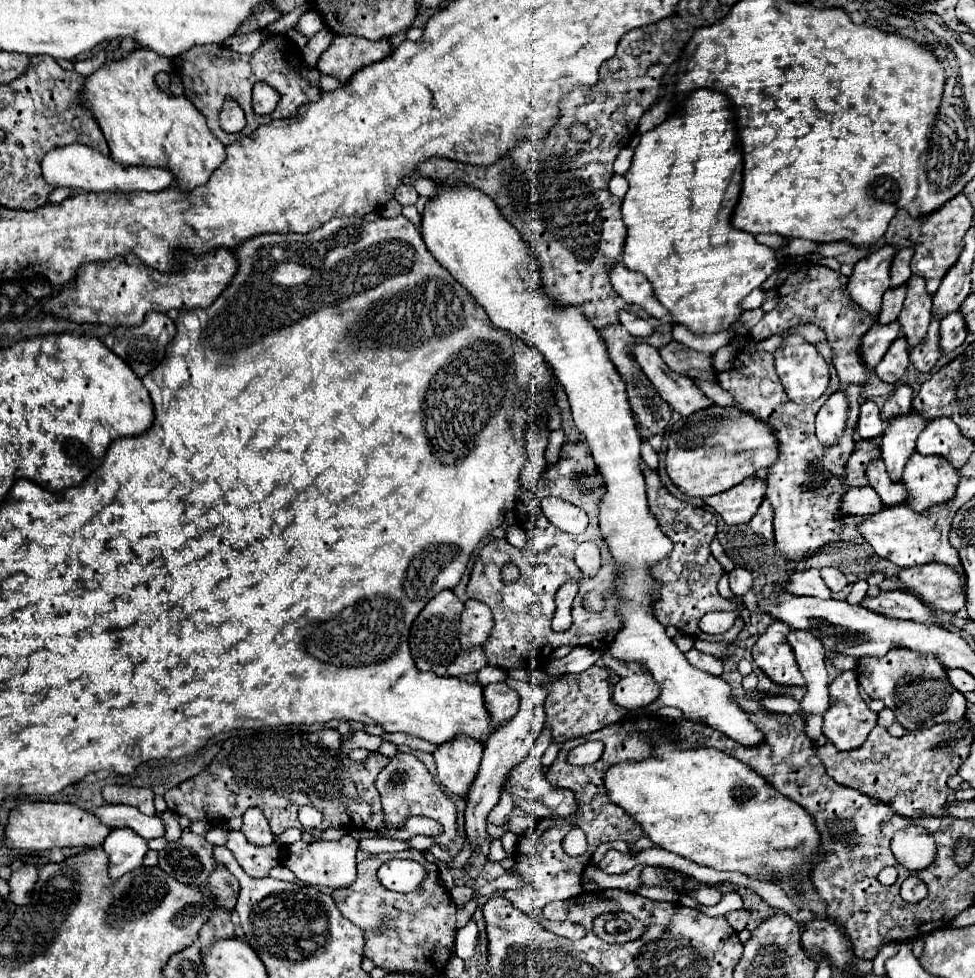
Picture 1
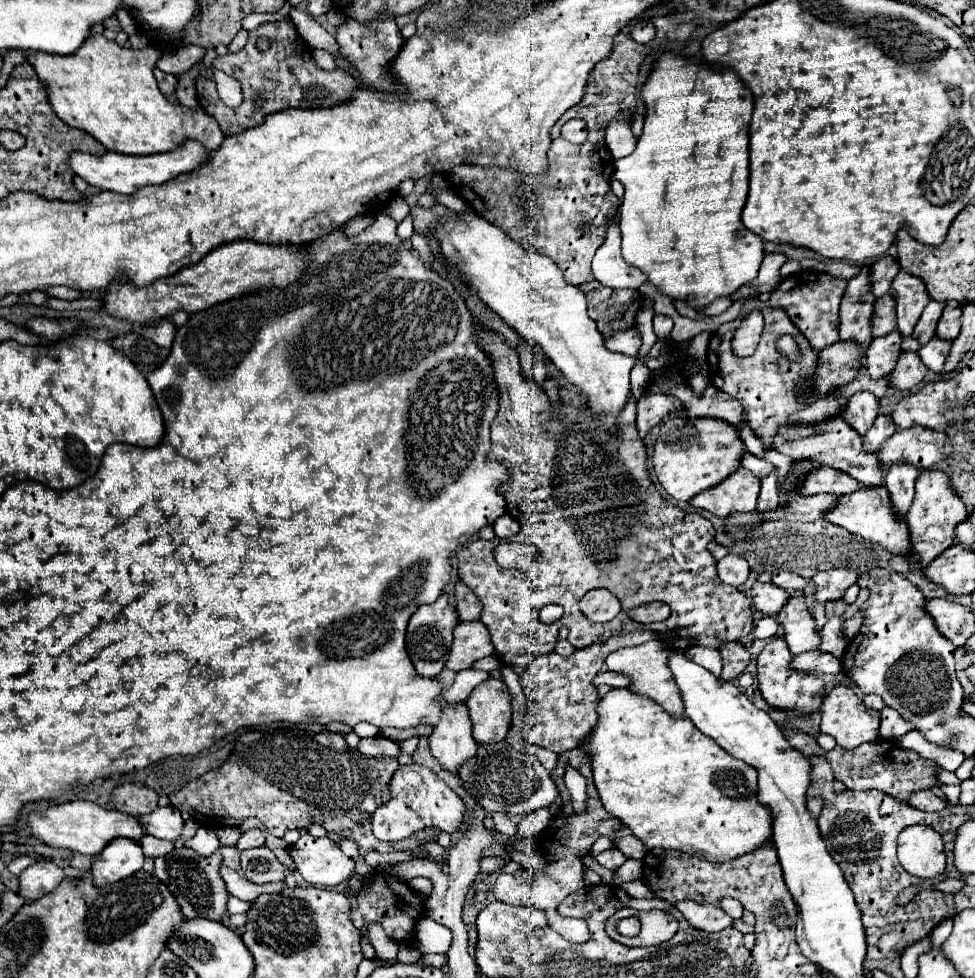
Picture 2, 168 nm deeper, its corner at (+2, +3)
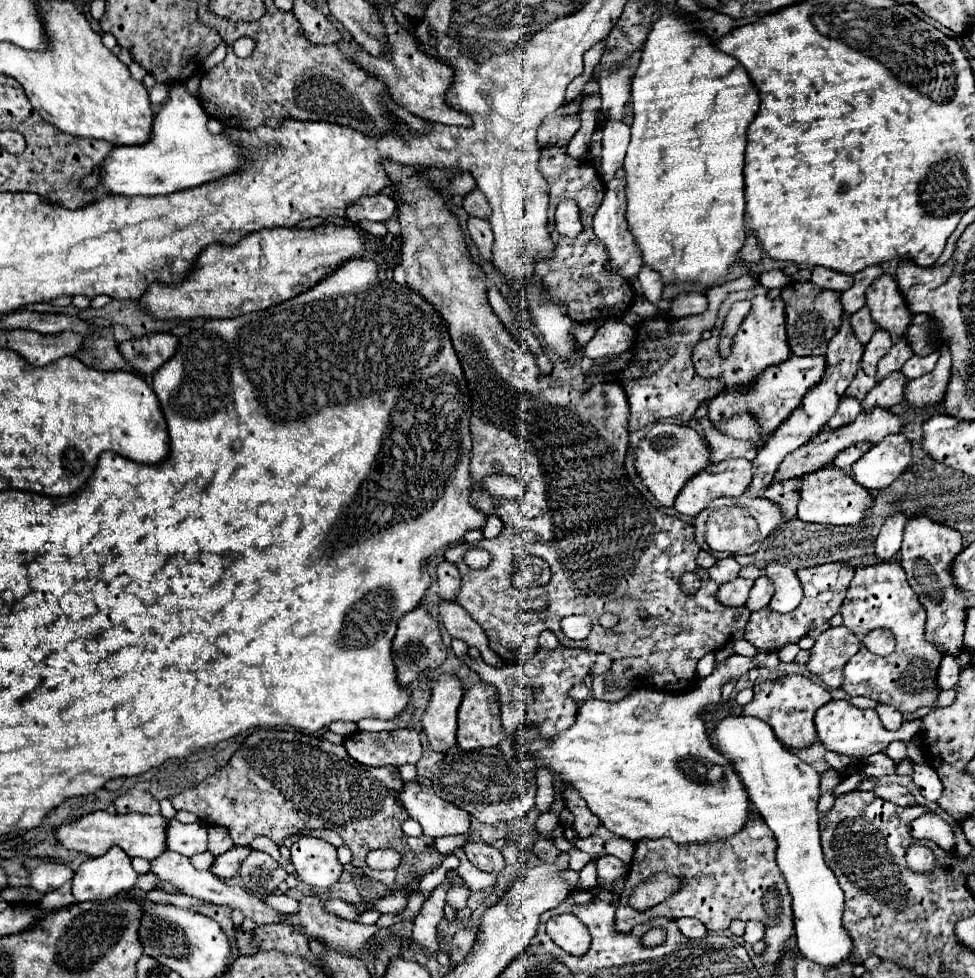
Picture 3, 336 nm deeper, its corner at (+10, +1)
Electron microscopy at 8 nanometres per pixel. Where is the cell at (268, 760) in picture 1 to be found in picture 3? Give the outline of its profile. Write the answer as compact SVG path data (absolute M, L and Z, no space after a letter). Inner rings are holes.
M259 730L245 738L243 746L233 754L229 764L219 770L219 774L207 776L195 788L189 788L169 800L175 810L193 812L203 824L209 822L209 824L225 826L237 846L249 846L257 834L263 834L271 838L277 846L281 846L287 834L297 834L301 830L317 830L317 828L335 830L343 838L345 846L351 850L353 854L351 864L355 868L361 868L363 874L387 884L389 890L409 888L409 892L413 892L417 888L417 880L423 874L441 866L443 856L435 850L433 838L427 838L427 836L409 838L403 834L401 822L407 820L407 812L399 800L401 784L403 782L397 768L393 766L371 768L365 764L357 764L353 758L349 758L343 746L331 744L329 740L321 736L301 734L297 730L289 730L289 732L287 730ZM379 848L391 848L401 854L401 864L399 868L395 868L395 872L383 872L383 870L379 872L367 866L365 856L371 850L379 850Z

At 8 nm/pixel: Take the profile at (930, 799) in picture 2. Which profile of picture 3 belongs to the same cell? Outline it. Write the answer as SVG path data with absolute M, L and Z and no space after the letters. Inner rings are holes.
M875 784L873 792L879 798L889 800L889 802L893 802L897 806L913 806L913 804L917 804L915 796L907 788L899 786L899 784Z

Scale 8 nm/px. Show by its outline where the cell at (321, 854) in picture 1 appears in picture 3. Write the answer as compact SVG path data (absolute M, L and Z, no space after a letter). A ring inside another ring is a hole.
M299 836L299 840L293 842L293 846L289 850L291 850L291 862L297 870L297 878L301 882L305 882L309 886L323 886L323 888L329 888L335 882L339 882L339 876L343 872L343 864L337 858L335 846L323 842L315 836Z

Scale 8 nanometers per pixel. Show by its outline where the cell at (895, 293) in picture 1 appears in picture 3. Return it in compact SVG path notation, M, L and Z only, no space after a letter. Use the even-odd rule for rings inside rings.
M863 306L859 312L855 312L851 316L851 326L853 326L853 332L855 332L857 340L863 342L863 344L867 344L869 338L873 336L873 332L877 330L877 324L873 322L871 312L869 312L867 306Z

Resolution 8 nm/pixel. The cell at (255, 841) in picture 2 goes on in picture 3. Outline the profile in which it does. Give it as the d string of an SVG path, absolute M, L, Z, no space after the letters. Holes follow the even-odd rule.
M233 846L233 848L227 850L225 854L217 856L211 872L213 872L217 878L223 878L223 880L235 876L237 870L239 870L241 860L245 860L245 858L249 856L249 852L251 852L249 846Z

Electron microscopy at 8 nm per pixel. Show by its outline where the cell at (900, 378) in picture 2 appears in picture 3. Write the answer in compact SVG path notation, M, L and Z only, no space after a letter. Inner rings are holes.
M891 372L887 378L883 378L861 402L863 410L871 410L873 406L883 406L883 408L891 408L895 404L899 404L905 396L905 388L907 388L907 378L901 372Z

